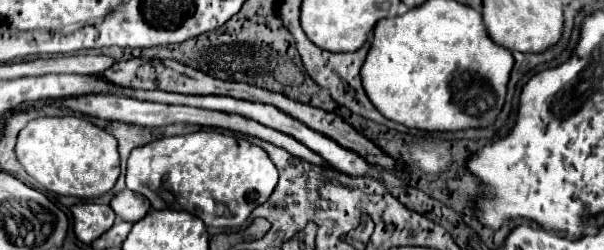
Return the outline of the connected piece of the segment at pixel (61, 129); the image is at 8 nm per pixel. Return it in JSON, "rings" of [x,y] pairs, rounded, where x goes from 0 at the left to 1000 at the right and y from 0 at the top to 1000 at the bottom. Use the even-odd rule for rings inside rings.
{"rings":[[[68,464],[51,480],[28,552],[28,640],[71,752],[127,792],[161,792],[180,768],[197,712],[190,552],[134,464]]]}

